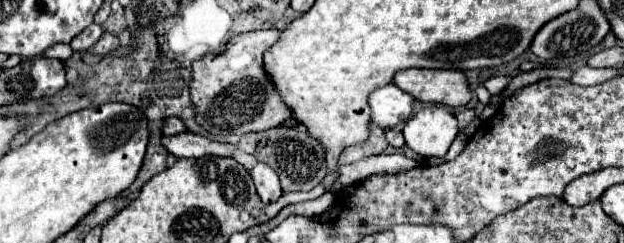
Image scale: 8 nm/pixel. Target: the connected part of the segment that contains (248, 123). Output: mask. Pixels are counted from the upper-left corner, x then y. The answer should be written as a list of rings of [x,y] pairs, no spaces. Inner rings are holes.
[[[257,30],[257,32],[245,32],[237,34],[227,42],[227,48],[219,56],[203,56],[201,60],[195,60],[191,66],[191,102],[195,106],[195,112],[199,112],[199,126],[205,128],[211,134],[217,136],[229,136],[229,134],[249,134],[249,132],[263,132],[269,128],[279,126],[283,120],[291,116],[291,110],[281,102],[281,96],[275,92],[271,80],[267,78],[263,70],[263,54],[267,48],[271,48],[279,40],[279,30]]]

